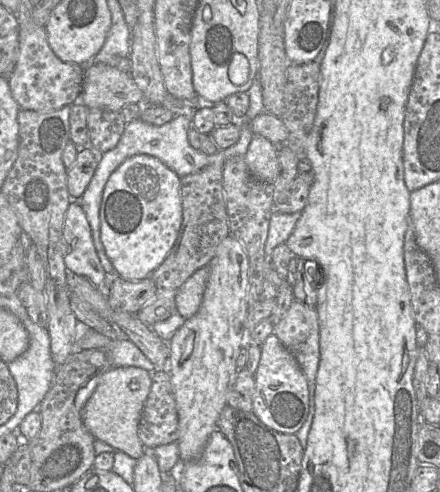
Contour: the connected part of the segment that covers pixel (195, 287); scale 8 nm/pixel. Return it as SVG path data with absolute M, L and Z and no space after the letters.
M209 265L196 270L176 294L176 311L186 320L199 310L210 274Z

